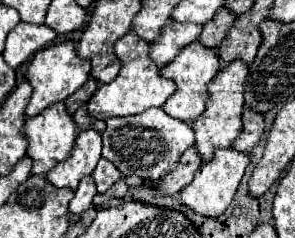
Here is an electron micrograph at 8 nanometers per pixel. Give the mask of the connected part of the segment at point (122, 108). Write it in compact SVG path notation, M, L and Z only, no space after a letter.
M129 32L127 36L115 42L115 54L121 58L123 70L113 82L101 84L101 88L87 102L87 110L91 116L99 120L107 120L111 116L133 116L145 112L147 108L163 106L163 102L173 94L175 82L161 76L161 68L155 64L155 60L151 60L149 50L151 44L139 38L135 32Z

